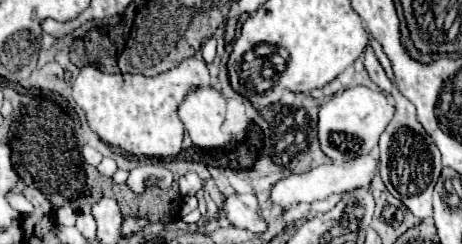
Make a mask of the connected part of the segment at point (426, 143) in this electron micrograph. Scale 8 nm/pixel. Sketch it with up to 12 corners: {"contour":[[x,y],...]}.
{"contour":[[370,47],[364,67],[396,101],[380,137],[386,189],[418,219],[432,215],[442,171],[414,105]]}

